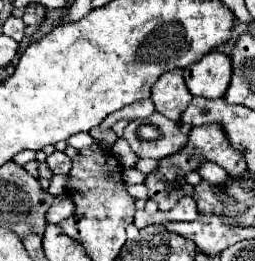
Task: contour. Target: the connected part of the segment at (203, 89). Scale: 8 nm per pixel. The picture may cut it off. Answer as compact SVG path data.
M221 51L205 53L197 63L183 69L183 77L191 95L219 99L225 95L231 79L231 61Z

